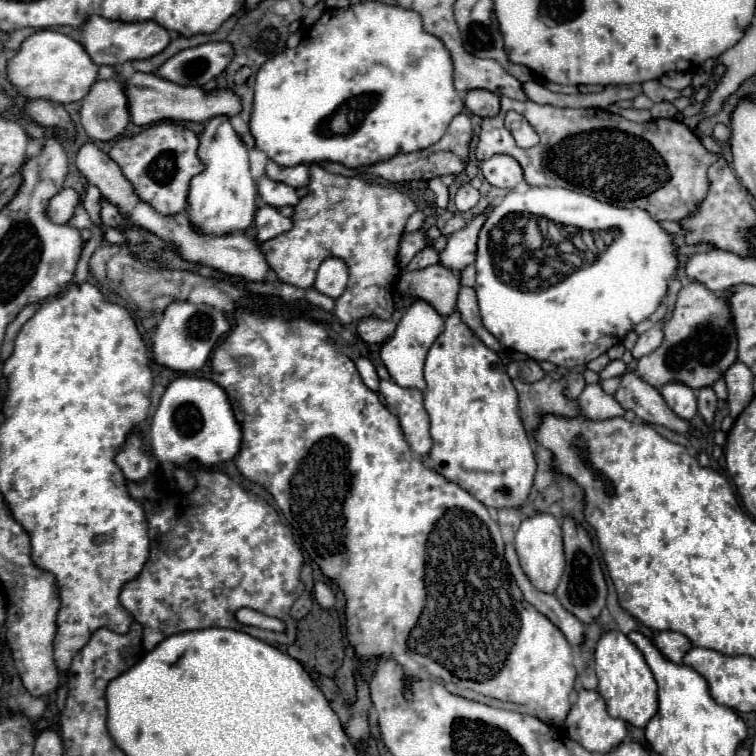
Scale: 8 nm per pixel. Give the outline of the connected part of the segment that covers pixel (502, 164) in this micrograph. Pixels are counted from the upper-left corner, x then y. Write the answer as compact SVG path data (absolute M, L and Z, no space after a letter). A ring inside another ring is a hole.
M504 154L492 156L490 160L480 162L480 170L482 170L484 178L496 188L512 190L516 184L520 184L524 180L520 164L512 156L504 156Z

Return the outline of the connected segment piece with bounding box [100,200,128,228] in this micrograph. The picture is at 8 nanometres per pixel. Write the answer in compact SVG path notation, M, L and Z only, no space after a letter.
M102 200L102 212L100 212L100 216L102 216L102 224L104 226L118 226L118 224L128 224L128 220L120 214L120 210L116 208L116 206L112 206L110 202L106 202L106 200Z

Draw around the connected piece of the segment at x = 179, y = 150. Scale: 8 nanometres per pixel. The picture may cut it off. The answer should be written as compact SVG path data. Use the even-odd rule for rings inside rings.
M162 122L154 128L146 128L132 138L120 138L110 150L110 158L120 164L124 176L134 184L136 194L154 206L156 212L164 216L174 216L186 208L188 184L190 178L204 170L202 162L196 156L198 136L182 126ZM160 126L160 128L156 128Z

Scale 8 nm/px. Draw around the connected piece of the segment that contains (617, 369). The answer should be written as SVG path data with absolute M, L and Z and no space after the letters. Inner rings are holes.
M612 360L598 376L600 380L606 380L606 378L612 378L612 376L622 376L626 372L626 364L622 360Z

